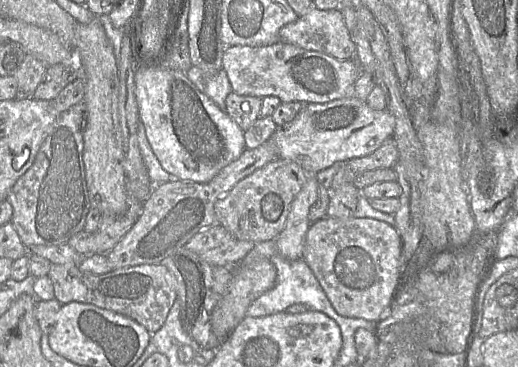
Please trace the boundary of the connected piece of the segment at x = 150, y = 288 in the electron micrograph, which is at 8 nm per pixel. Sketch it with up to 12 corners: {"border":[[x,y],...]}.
{"border":[[53,264],[61,304],[81,302],[127,316],[154,334],[176,299],[162,264],[102,275]]}

